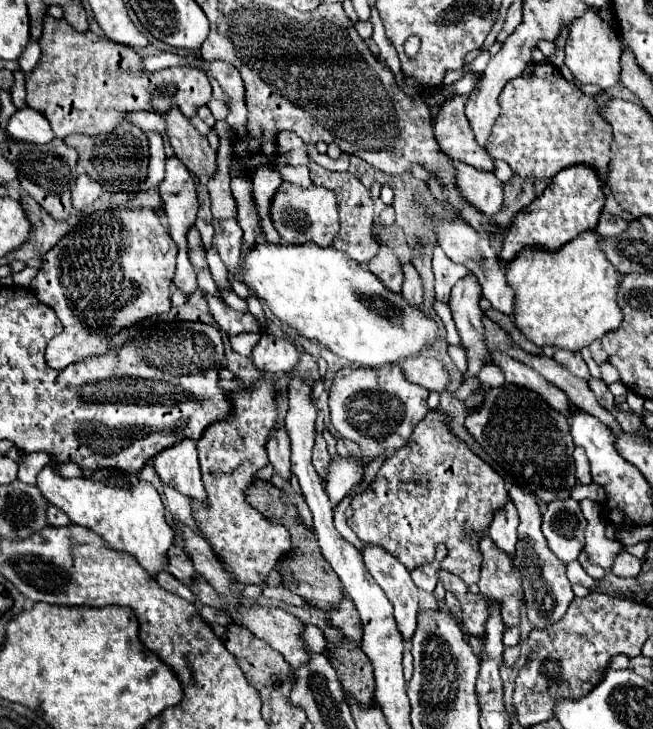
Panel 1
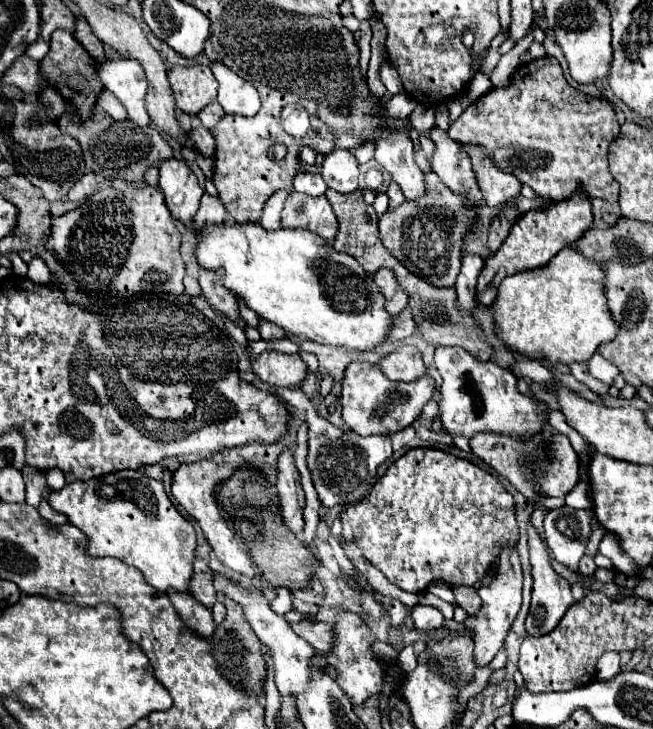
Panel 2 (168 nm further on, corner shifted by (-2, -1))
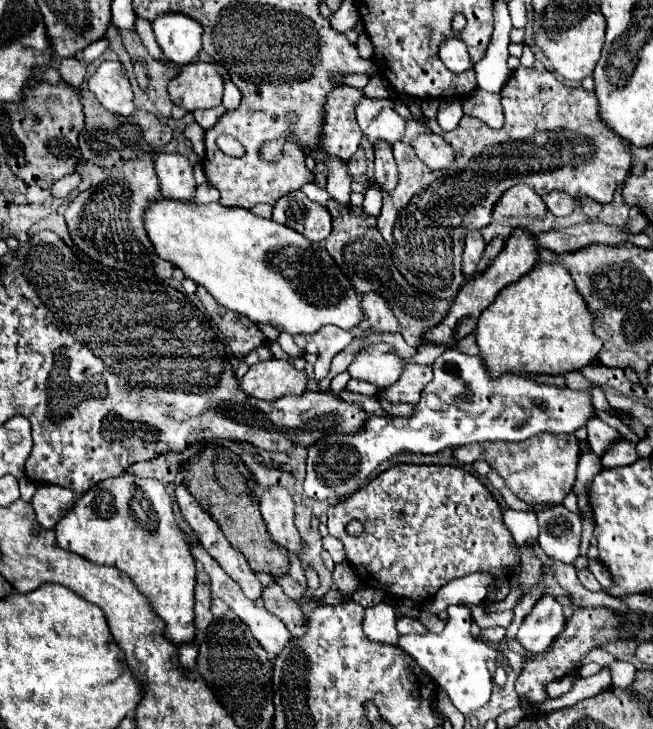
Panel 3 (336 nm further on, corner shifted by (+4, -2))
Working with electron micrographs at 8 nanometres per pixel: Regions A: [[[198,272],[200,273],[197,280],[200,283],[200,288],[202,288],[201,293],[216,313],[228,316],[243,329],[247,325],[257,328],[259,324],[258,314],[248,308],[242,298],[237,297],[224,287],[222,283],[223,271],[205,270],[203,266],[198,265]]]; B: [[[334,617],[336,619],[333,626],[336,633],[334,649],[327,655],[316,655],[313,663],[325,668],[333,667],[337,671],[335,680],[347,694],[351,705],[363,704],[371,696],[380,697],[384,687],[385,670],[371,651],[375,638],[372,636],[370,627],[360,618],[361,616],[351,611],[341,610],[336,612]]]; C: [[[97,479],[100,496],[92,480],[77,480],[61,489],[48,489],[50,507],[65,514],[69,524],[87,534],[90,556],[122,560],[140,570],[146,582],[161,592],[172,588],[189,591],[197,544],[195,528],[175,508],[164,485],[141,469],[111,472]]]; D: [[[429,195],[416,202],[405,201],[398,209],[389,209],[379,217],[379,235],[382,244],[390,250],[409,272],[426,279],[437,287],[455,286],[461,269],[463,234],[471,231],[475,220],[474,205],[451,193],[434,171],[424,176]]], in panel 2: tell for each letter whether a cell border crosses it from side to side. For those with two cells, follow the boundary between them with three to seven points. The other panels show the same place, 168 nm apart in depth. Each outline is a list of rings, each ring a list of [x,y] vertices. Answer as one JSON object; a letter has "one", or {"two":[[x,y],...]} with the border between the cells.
{"A":{"two":[[237,297],[235,302],[238,314],[247,324]]},"B":"one","C":"one","D":"one"}

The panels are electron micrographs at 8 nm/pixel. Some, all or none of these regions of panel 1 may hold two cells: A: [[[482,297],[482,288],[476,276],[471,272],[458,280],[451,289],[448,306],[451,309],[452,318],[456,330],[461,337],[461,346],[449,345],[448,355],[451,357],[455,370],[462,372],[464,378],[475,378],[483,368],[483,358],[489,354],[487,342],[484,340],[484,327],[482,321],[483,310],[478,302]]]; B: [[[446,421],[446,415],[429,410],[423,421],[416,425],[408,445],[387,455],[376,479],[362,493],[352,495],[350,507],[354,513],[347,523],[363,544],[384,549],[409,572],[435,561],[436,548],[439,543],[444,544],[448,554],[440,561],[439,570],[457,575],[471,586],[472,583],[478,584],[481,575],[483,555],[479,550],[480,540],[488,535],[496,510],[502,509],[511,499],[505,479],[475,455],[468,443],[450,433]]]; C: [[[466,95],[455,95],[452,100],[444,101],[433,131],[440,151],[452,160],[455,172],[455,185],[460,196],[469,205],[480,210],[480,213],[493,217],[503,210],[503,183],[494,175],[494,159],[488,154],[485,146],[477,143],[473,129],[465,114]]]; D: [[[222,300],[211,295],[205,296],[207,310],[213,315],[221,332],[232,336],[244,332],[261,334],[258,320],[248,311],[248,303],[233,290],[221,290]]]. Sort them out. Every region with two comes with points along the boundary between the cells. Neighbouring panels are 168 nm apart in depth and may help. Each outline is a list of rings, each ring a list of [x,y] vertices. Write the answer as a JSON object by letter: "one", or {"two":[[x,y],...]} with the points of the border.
{"A":{"two":[[461,345],[467,358],[467,367],[464,374]]},"B":"one","C":{"two":[[452,160],[460,160],[479,170],[492,172]]},"D":{"two":[[222,299],[228,306],[241,312],[248,312]]}}

